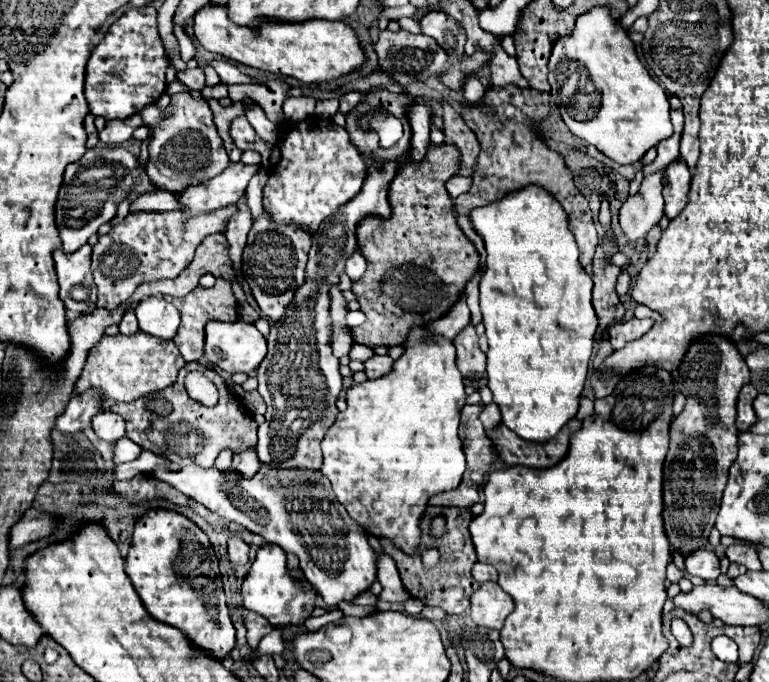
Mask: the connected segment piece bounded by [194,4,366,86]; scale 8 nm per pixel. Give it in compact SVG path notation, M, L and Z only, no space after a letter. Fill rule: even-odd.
M204 6L194 16L196 40L214 54L236 60L244 66L266 70L272 74L292 76L302 84L332 82L348 72L360 70L366 62L358 34L346 22L308 20L304 24L276 24L266 22L260 32L230 22L226 6Z

